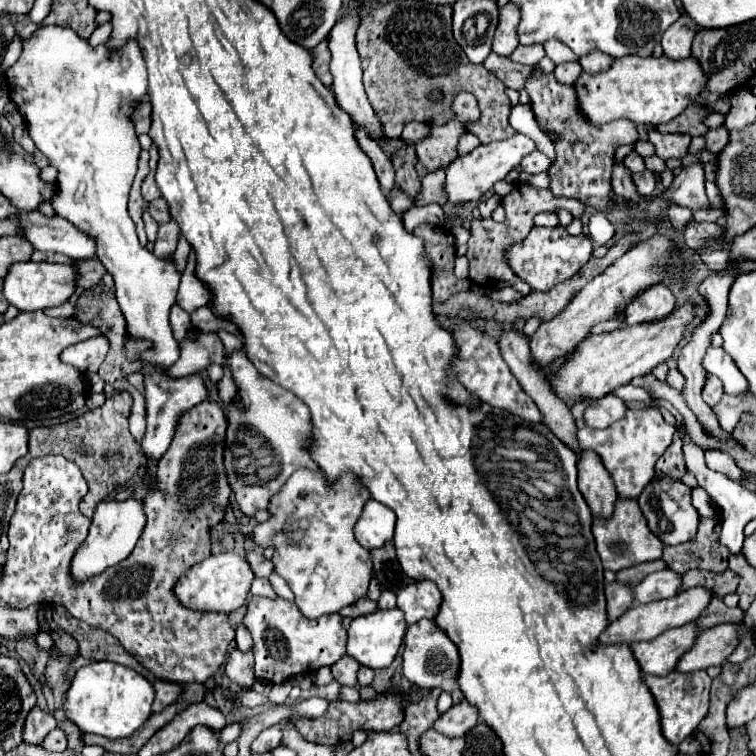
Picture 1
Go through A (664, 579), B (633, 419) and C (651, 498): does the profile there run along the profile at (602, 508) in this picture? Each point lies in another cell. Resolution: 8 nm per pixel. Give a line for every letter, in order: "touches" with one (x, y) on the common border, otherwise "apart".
A: apart
B: touches (604, 467)
C: apart

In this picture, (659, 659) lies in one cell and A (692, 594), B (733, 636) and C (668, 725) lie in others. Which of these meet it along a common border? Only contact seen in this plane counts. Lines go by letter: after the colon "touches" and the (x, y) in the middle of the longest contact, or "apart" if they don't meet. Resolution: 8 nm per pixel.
A: touches (662, 632)
B: touches (688, 650)
C: touches (659, 675)

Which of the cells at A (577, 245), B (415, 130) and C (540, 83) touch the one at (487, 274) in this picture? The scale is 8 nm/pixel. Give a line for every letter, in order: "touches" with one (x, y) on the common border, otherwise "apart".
A: touches (508, 262)
B: apart
C: touches (566, 197)

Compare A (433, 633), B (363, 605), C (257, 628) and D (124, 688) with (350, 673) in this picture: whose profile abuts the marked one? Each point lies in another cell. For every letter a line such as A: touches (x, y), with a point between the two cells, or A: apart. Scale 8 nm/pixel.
A: apart
B: apart
C: touches (338, 660)
D: apart

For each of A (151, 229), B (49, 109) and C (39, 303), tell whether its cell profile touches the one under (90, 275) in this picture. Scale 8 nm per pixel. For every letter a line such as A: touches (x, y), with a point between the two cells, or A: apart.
A: apart
B: touches (102, 264)
C: touches (79, 274)

